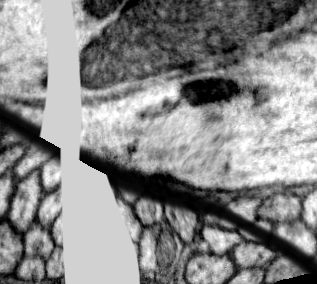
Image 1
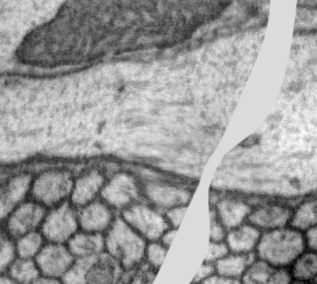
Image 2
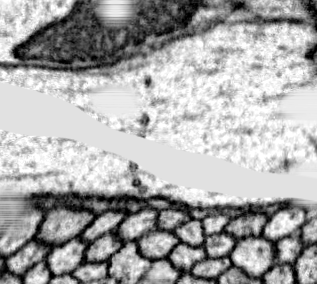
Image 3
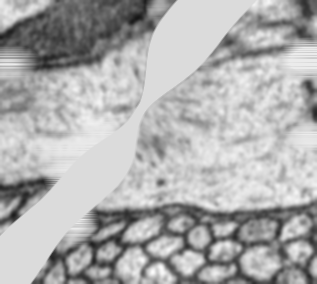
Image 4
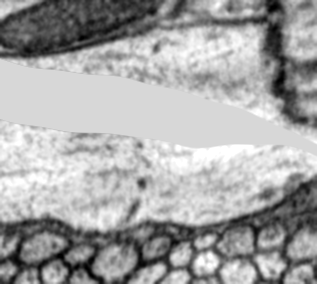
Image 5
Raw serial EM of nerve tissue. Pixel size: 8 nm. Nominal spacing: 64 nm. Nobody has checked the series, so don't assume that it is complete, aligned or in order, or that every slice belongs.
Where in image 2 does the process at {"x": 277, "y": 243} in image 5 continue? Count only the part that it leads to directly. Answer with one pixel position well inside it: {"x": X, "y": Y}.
{"x": 314, "y": 211}

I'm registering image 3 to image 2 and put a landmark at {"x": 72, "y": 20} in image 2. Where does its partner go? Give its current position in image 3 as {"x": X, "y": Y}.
{"x": 91, "y": 17}

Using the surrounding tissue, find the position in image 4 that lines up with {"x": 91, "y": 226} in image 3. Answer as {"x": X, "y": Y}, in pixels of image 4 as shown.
{"x": 109, "y": 224}

